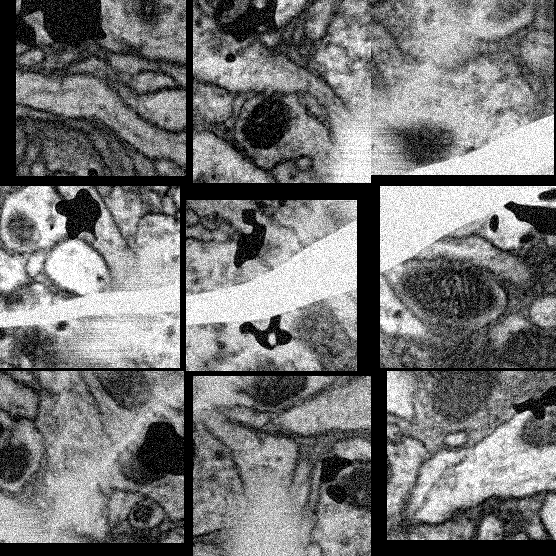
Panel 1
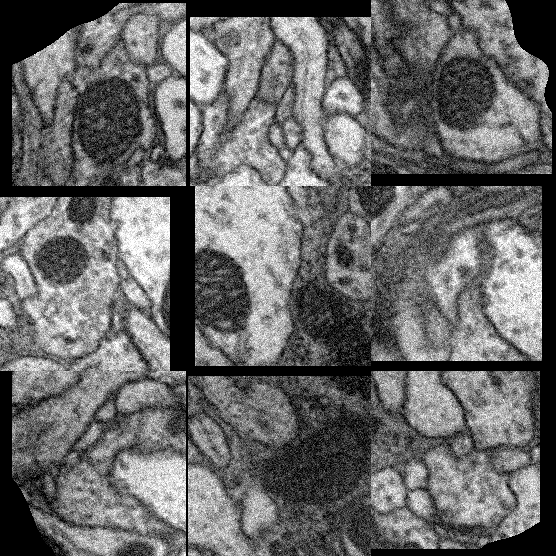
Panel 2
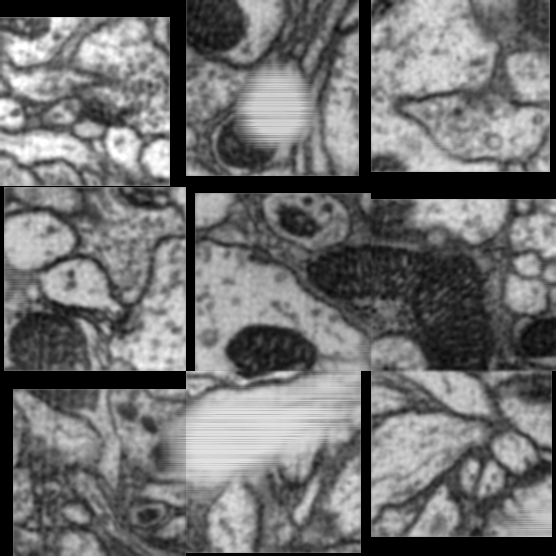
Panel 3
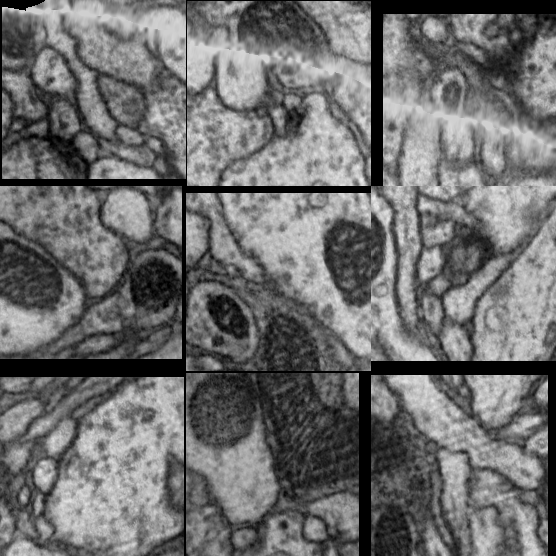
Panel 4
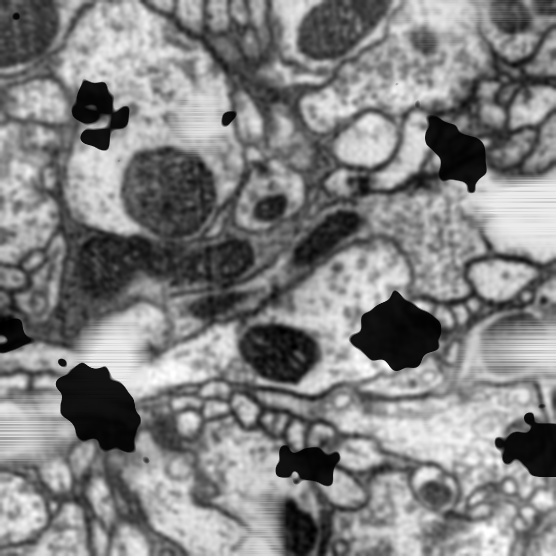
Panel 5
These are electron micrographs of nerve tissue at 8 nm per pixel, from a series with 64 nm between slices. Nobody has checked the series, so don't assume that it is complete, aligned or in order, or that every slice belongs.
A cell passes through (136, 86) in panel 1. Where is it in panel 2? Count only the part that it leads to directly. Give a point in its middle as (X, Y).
(342, 95)

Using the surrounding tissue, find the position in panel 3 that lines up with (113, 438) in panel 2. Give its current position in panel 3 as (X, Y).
(317, 507)

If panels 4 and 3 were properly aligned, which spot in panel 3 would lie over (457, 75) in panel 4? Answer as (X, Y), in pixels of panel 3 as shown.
(127, 521)

